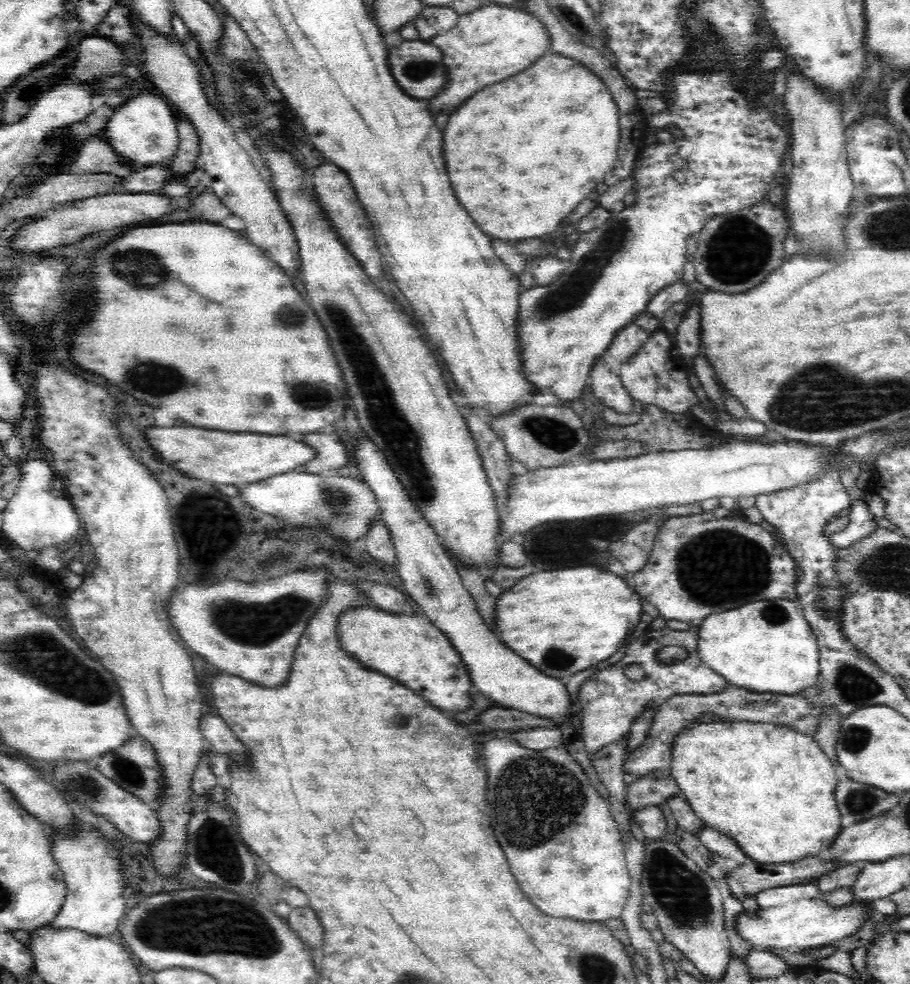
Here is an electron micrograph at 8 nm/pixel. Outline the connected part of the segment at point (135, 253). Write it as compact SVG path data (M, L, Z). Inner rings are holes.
M184 222L184 224L164 224L152 228L134 228L126 232L118 242L112 242L96 256L96 268L92 270L92 286L96 290L94 312L88 312L84 326L78 328L74 336L72 356L76 366L104 378L108 384L128 392L134 398L144 400L154 408L166 408L180 420L186 420L190 426L204 426L228 432L260 432L260 434L308 434L318 432L324 426L335 425L348 408L348 389L344 384L341 366L330 348L328 336L324 334L321 320L310 303L292 285L291 278L284 269L276 266L259 246L246 240L244 234L228 230L210 222Z

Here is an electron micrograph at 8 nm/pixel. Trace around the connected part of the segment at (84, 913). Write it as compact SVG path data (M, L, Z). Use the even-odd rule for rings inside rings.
M84 826L78 836L57 836L48 832L57 865L68 889L66 902L56 913L53 930L78 930L91 936L106 937L118 930L126 912L124 864L118 854L112 856L112 843L100 831Z

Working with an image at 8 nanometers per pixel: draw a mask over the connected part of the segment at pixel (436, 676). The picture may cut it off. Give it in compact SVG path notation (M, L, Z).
M350 607L338 620L338 632L340 632L342 648L346 652L350 652L352 656L356 656L358 662L366 664L372 670L380 670L380 672L388 674L390 678L402 682L404 686L408 686L414 692L418 692L420 696L424 696L436 708L464 712L472 706L470 688L473 685L464 662L461 661L460 654L453 649L449 639L433 626L426 615L414 612L382 612L382 609Z

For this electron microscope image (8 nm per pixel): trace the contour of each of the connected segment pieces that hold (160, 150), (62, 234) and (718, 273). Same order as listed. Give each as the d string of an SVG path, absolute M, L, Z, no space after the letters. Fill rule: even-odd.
M150 85L129 98L124 106L116 108L114 116L110 116L110 122L106 126L106 136L115 152L140 164L162 165L166 158L176 156L180 144L175 109L166 100L152 93Z
M113 192L112 194L82 198L78 201L70 201L44 214L44 217L37 221L32 221L24 225L21 231L13 240L18 252L42 252L52 246L60 244L70 244L70 242L80 241L87 234L100 232L100 230L110 230L112 228L127 225L146 224L150 221L158 221L162 216L170 216L177 210L172 210L172 200L160 193L130 193Z
M768 198L752 207L738 210L728 215L710 218L696 237L697 251L693 264L696 269L696 281L708 289L726 292L743 292L750 287L760 285L784 261L784 241L789 230L788 212L782 206L773 206Z

